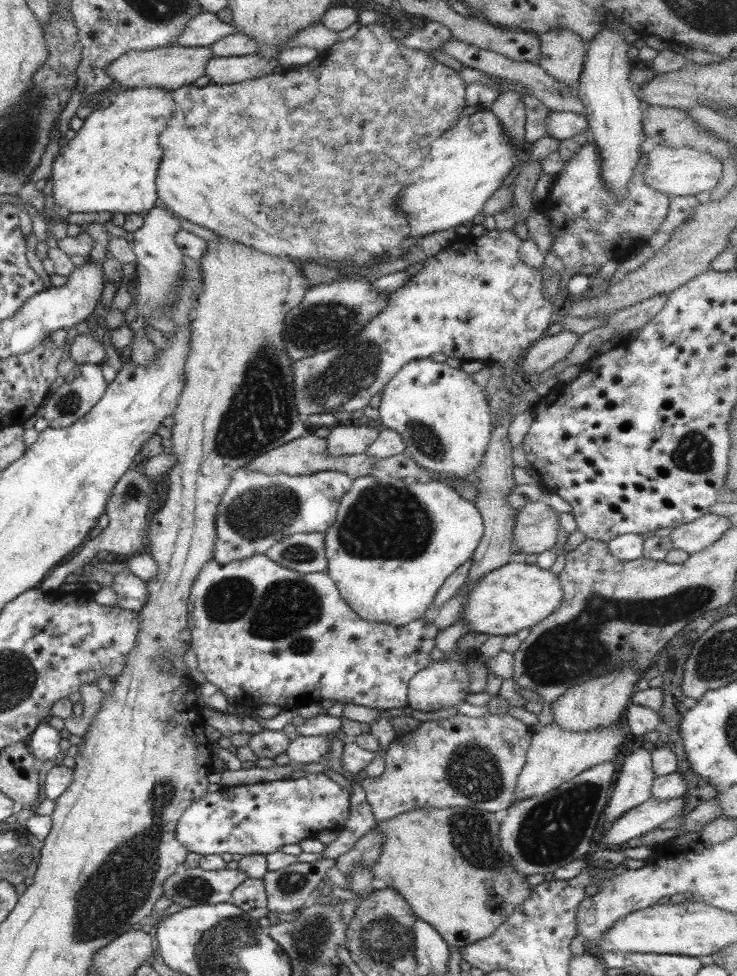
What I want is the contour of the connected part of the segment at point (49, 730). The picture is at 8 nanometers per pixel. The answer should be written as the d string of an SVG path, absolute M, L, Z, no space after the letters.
M44 722L39 724L26 743L32 756L41 763L46 760L56 760L63 755L60 740L62 740L60 731L48 722Z

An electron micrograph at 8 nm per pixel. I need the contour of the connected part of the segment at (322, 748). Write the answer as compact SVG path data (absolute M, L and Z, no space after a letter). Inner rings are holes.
M336 732L324 736L306 737L300 735L291 741L291 746L286 754L294 765L304 766L309 763L319 763L325 754L330 753L329 740L334 737L336 737Z

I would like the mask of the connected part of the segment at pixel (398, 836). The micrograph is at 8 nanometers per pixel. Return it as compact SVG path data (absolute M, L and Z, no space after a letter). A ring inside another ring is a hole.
M476 807L422 808L404 812L375 826L385 843L379 860L372 865L373 875L396 890L413 908L415 916L435 928L449 946L462 949L492 936L532 895L527 876L514 870L512 859L502 848L500 826L494 813Z

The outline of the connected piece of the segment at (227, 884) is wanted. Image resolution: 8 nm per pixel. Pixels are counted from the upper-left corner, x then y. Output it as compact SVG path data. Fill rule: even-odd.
M202 868L186 869L184 873L169 876L162 885L162 896L179 904L183 908L191 905L229 903L234 890L245 882L249 876L238 869L202 870Z

